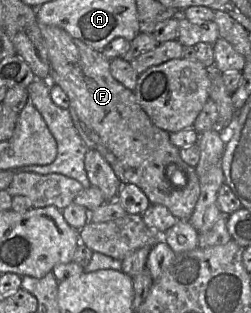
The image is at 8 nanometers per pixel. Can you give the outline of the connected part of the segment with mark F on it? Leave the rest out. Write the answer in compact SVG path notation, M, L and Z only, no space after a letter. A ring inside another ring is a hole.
M41 24L41 31L53 69L53 79L62 80L70 85L76 125L90 147L103 152L114 165L122 183L136 184L145 193L151 205L163 205L178 221L189 221L200 194L199 177L195 168L181 159L180 149L170 141L170 133L154 125L138 103L134 91L123 86L111 75L110 60L105 58L101 51L89 47L59 27ZM170 164L178 165L179 169L187 174L186 187L174 188L179 186L180 182L177 180L172 180L174 186L170 185L170 180L166 177L166 167Z

